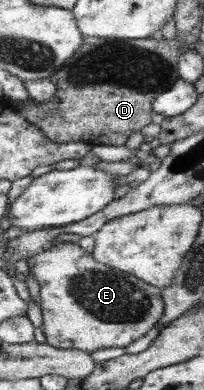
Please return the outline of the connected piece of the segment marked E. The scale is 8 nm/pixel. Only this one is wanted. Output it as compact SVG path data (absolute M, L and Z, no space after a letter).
M57 243L46 251L28 257L27 262L29 272L40 284L40 307L43 314L41 330L47 338L46 343L51 346L63 350L85 350L89 353L102 348L127 348L135 340L149 334L164 315L162 289L134 274L97 262L94 254L81 248L78 243Z

